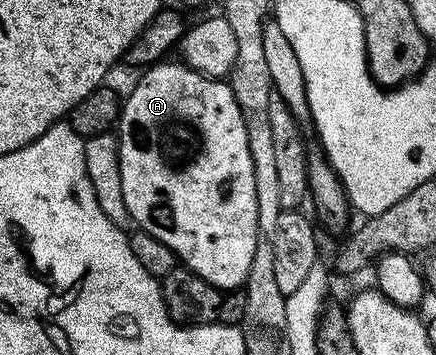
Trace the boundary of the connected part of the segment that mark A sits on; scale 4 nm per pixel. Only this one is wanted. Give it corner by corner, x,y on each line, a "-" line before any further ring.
163,61
141,72
138,84
130,91
130,96
120,103
120,114
116,124
118,137
118,160
120,161
120,185
124,188
124,205
128,205
128,213
134,218
135,224
152,237
164,241
168,249
178,256
181,266
194,271
204,281
223,292
241,288
248,277
248,269
254,256
254,236
256,234
256,185
252,173
252,153
248,153
248,129
244,129
244,117
240,117
240,105
232,93
229,82
210,79
194,71
181,61

